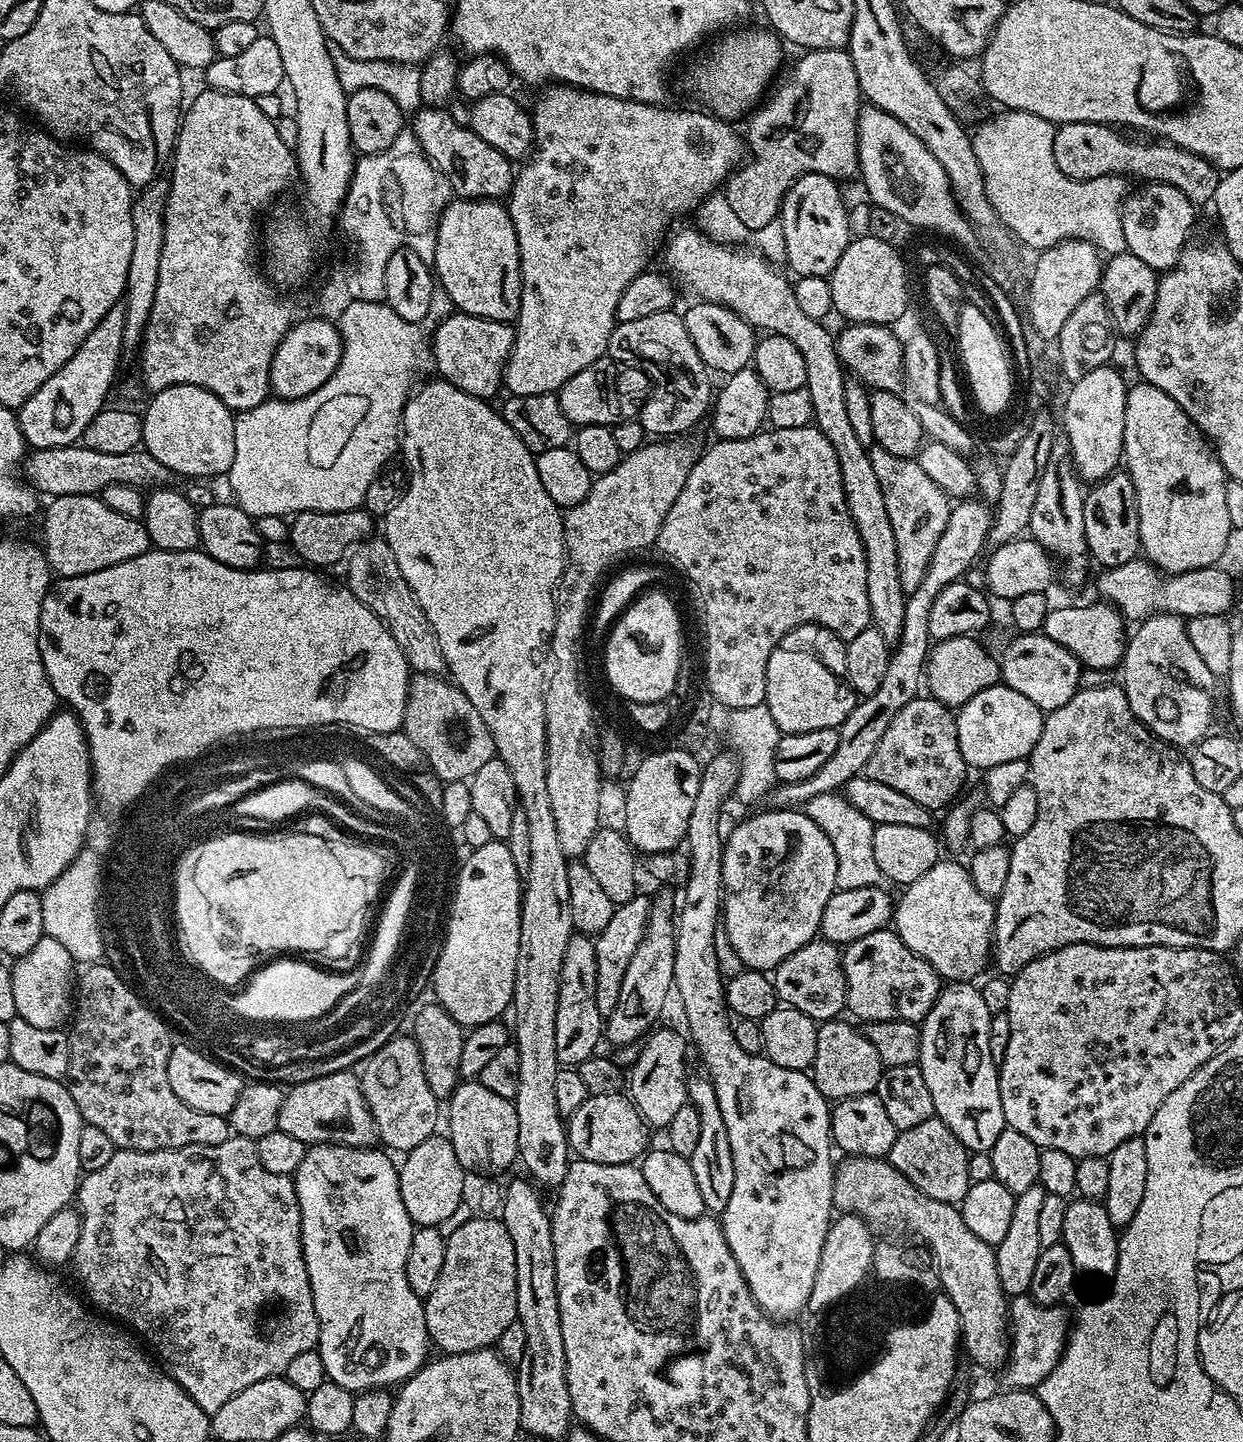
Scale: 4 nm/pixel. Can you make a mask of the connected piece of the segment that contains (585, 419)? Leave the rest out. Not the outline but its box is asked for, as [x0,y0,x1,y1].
[558,358,650,426]

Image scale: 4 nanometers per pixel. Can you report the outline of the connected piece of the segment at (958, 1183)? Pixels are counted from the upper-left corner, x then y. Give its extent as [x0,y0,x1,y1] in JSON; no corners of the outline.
[887,1118,972,1205]

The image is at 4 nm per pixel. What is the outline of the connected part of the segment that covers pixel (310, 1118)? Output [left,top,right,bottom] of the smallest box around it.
[276,1070,377,1148]

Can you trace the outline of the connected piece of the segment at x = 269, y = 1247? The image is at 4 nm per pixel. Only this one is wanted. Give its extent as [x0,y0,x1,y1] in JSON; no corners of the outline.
[71,1134,320,1414]

